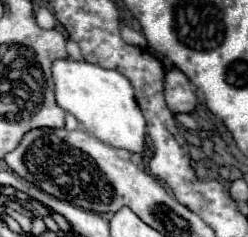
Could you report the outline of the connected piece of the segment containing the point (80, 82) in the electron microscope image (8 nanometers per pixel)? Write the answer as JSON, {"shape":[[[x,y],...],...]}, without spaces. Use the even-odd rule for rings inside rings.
{"shape":[[[58,59],[52,65],[52,75],[58,105],[72,113],[88,129],[88,133],[116,149],[126,149],[130,153],[144,151],[146,121],[134,99],[134,89],[122,73],[102,69],[100,65],[92,65],[86,61]]]}

